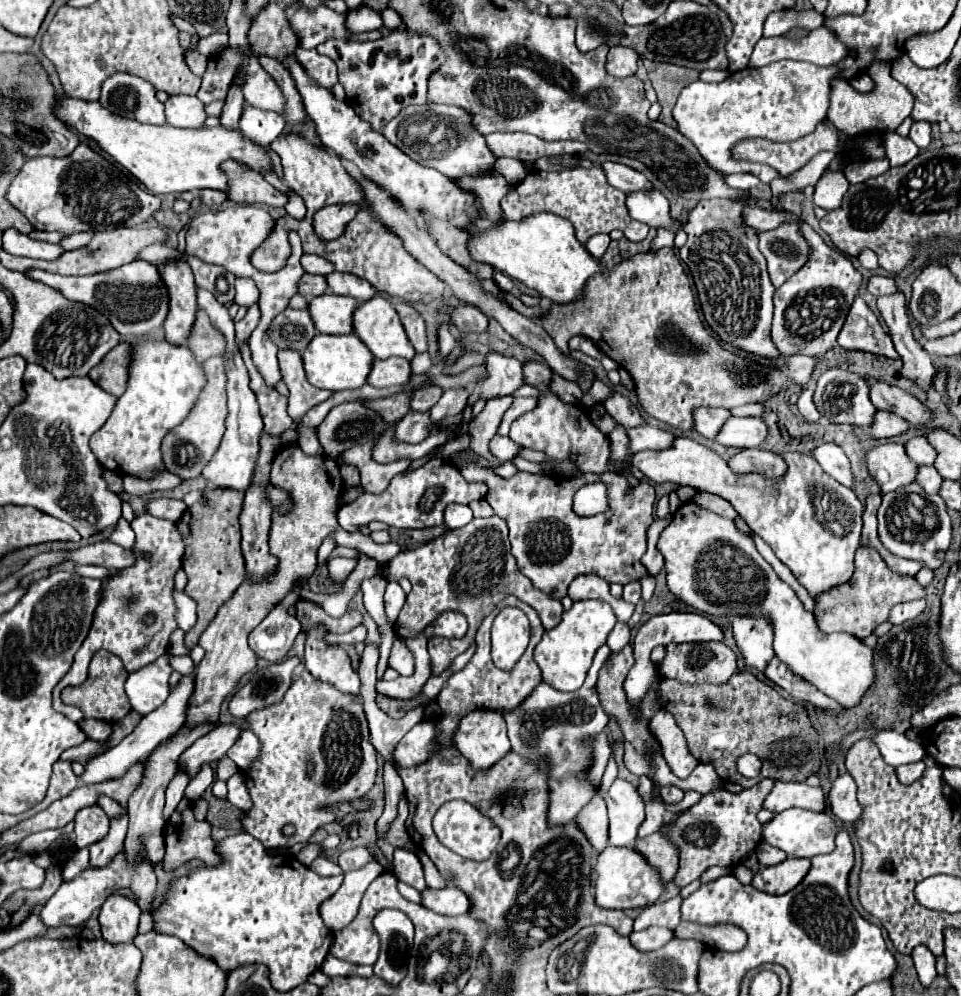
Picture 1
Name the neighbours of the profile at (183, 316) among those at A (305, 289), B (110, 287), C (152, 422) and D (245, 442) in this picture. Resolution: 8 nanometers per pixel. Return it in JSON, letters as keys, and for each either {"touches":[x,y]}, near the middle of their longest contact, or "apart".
{"A":"apart","B":{"touches":[166,291]},"C":{"touches":[173,344]},"D":{"touches":[196,300]}}

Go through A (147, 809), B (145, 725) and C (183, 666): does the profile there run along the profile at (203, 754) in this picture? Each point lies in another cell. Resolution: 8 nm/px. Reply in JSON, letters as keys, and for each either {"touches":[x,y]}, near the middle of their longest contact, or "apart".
{"A":{"touches":[194,742]},"B":"apart","C":"apart"}

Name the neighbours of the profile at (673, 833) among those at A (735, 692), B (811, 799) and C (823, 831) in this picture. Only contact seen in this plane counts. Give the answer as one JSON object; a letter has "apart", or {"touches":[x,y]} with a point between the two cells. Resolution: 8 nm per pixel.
{"A":{"touches":[769,778]},"B":{"touches":[767,795]},"C":{"touches":[760,832]}}

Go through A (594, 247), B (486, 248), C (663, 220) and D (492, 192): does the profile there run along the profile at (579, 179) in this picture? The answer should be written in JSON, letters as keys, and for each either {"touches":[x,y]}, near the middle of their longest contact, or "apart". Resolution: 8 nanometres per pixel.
{"A":{"touches":[596,234]},"B":{"touches":[553,214]},"C":{"touches":[634,218]},"D":{"touches":[501,206]}}

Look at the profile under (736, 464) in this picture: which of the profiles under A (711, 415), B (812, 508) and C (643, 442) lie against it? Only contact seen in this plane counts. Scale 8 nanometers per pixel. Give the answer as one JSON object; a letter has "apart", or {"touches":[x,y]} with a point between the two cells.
{"A":"apart","B":{"touches":[760,475]},"C":"apart"}

